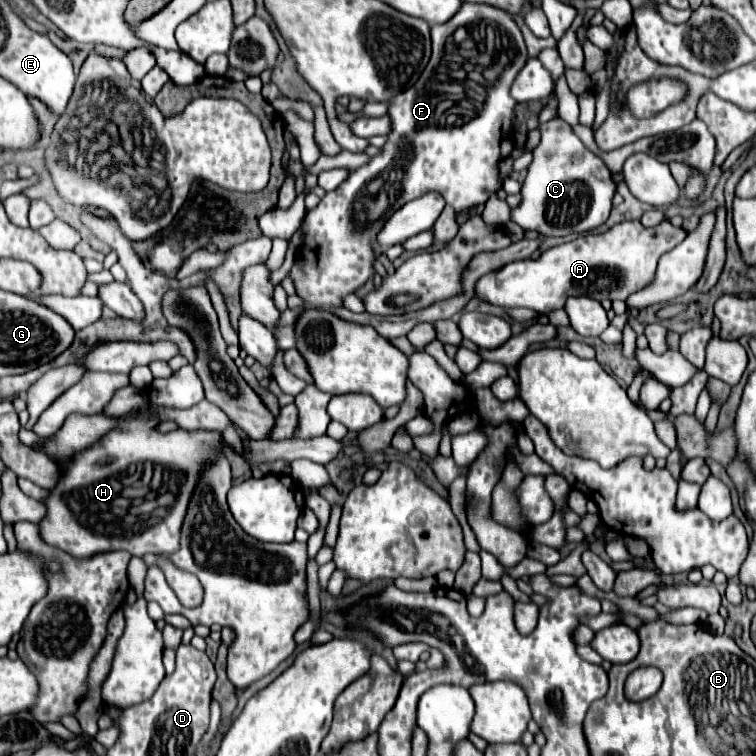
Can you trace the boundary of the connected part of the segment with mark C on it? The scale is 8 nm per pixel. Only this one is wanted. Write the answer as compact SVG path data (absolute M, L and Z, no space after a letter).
M558 116L540 124L540 136L540 144L532 150L532 162L522 186L522 204L512 210L512 222L536 230L542 236L580 234L604 224L616 192L606 164L602 164Z

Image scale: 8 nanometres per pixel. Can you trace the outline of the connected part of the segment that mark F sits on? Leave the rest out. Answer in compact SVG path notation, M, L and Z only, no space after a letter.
M466 2L454 18L446 24L432 28L432 56L424 68L418 84L400 92L390 100L392 132L388 142L370 164L352 170L350 178L336 190L328 192L314 210L308 210L304 220L302 244L296 250L296 262L290 268L296 294L312 306L342 308L344 296L356 292L374 276L376 252L372 244L386 220L406 202L434 190L444 196L456 212L484 204L492 192L500 190L498 184L498 160L510 156L514 148L514 130L510 114L516 106L510 96L510 84L514 76L524 68L528 60L526 44L518 24L512 16L500 8L488 4Z

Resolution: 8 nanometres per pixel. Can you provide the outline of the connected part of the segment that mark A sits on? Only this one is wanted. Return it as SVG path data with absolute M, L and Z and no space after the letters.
M640 220L620 222L604 234L584 234L572 242L554 246L554 248L542 252L540 258L526 258L526 260L510 262L500 272L490 272L490 274L482 276L476 282L476 294L480 300L502 306L502 308L518 308L520 306L520 308L530 308L536 312L550 312L554 308L564 308L564 302L570 294L572 296L588 296L598 302L602 302L604 298L626 300L630 294L634 294L654 282L660 256L670 252L684 238L686 238L686 230L672 226L668 220L654 228L644 228L640 224Z

